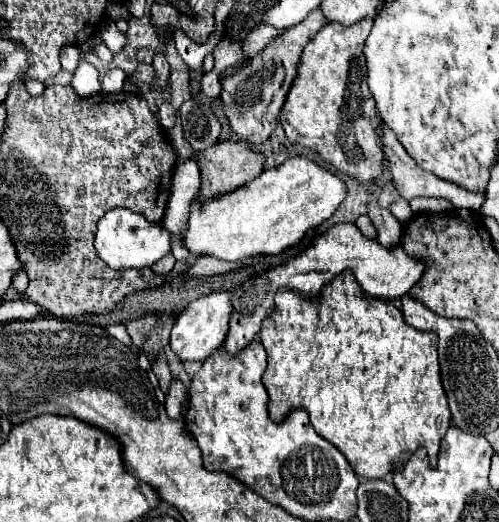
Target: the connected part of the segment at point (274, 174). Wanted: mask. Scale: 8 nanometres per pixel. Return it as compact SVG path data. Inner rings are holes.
M297 156L289 158L279 166L263 170L261 176L257 176L253 182L247 182L245 186L239 186L239 190L233 190L229 194L219 194L219 198L205 198L201 200L199 194L191 200L187 230L183 232L183 244L191 254L197 256L211 256L225 262L237 262L251 256L267 256L267 254L279 254L289 246L299 244L307 230L317 228L325 220L333 216L337 206L345 198L345 184L319 164L315 164L309 158Z

